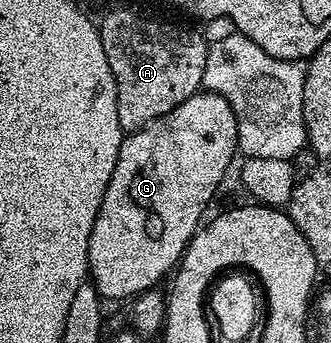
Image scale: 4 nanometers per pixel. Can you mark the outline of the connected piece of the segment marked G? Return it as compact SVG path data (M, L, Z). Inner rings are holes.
M209 93L188 97L172 113L164 113L164 117L123 138L102 204L94 217L86 254L89 278L103 300L136 297L177 268L190 238L203 222L202 214L210 198L217 193L236 156L237 145L238 118L224 97Z

